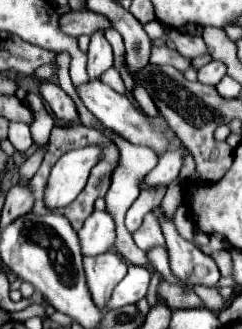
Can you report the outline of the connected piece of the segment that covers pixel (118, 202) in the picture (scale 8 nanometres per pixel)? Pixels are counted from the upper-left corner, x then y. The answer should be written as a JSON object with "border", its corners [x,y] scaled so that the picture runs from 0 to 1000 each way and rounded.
{"border":[[[442,401],[434,413],[459,419],[492,444],[492,462],[500,462],[492,505],[467,523],[467,553],[434,596],[442,638],[475,663],[483,693],[500,693],[517,644],[533,638],[541,614],[574,596],[583,541],[649,505],[657,480],[607,444],[550,444],[541,432],[517,432],[492,413],[442,407]]]}

